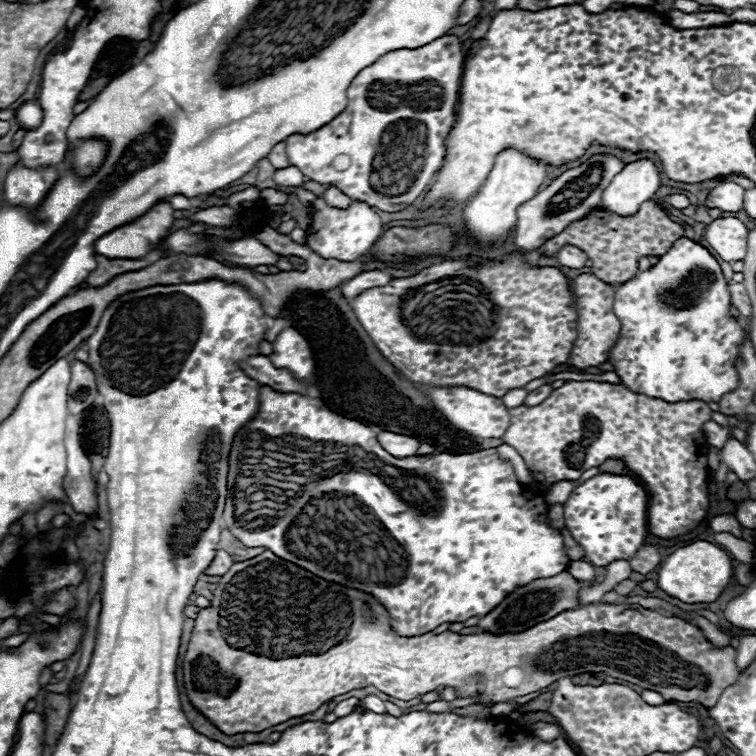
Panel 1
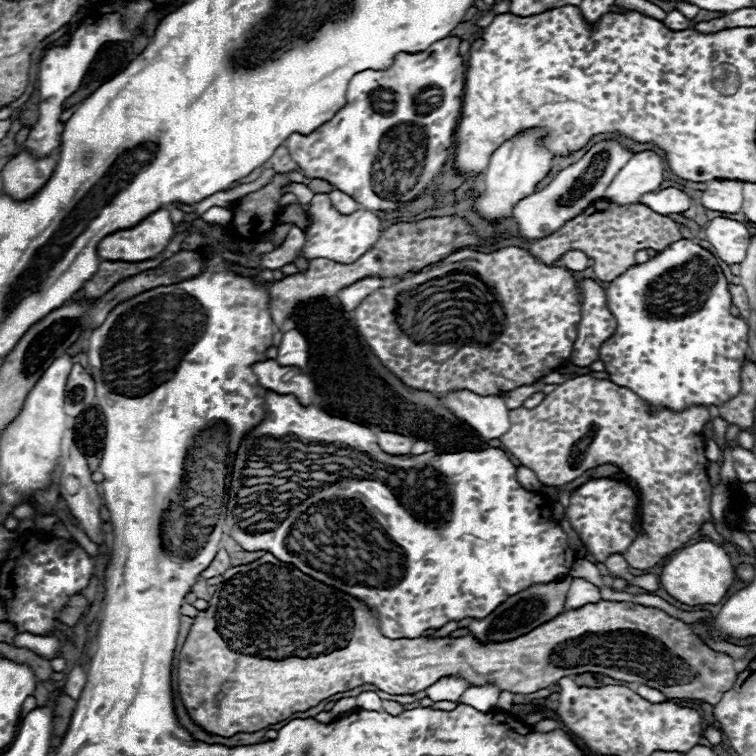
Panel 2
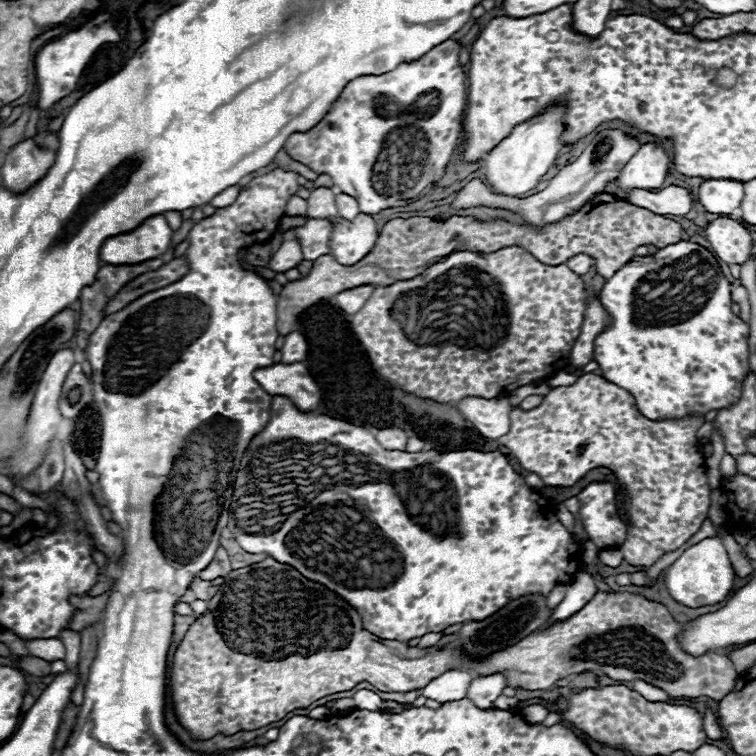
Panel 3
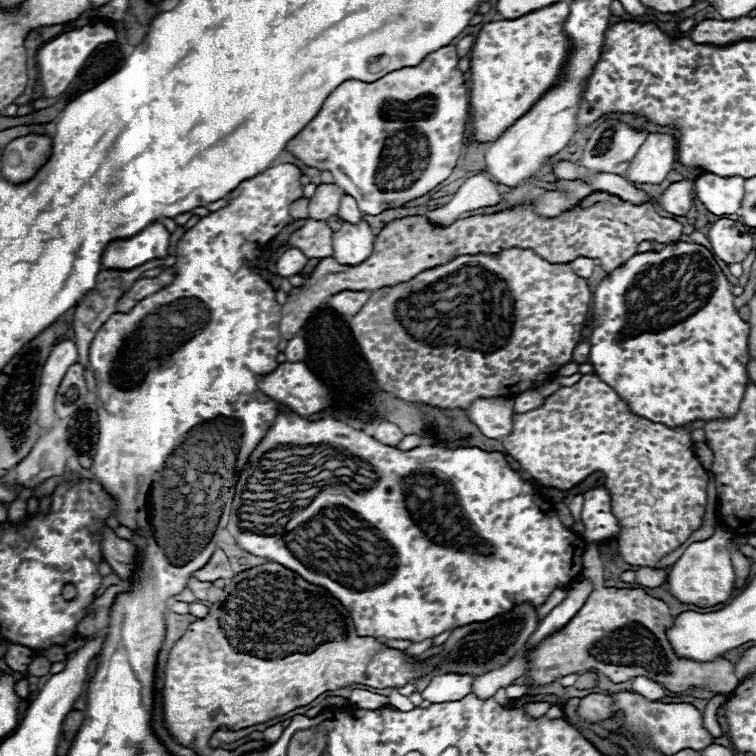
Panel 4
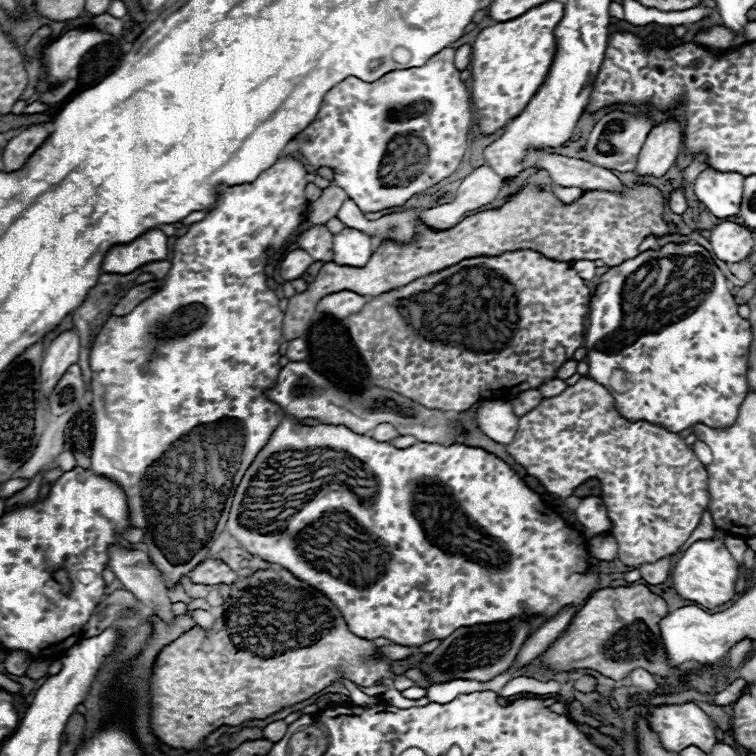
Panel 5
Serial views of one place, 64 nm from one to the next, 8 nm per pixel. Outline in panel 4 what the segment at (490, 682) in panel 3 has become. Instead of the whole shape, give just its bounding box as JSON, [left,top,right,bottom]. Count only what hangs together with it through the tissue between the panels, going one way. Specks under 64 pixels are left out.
[472,656,526,700]

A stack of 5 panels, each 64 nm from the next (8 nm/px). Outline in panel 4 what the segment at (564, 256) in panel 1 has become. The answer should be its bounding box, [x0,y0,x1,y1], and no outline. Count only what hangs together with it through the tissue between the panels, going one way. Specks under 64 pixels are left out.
[570,256,596,278]

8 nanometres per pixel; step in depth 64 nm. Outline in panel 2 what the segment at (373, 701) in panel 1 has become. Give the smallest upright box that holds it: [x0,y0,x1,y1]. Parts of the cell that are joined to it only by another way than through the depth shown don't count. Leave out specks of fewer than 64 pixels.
[356,692,382,712]

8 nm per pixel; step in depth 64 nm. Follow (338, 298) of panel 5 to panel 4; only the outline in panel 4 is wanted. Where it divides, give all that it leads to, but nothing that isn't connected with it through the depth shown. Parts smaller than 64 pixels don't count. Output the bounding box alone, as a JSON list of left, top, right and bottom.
[328,290,370,316]

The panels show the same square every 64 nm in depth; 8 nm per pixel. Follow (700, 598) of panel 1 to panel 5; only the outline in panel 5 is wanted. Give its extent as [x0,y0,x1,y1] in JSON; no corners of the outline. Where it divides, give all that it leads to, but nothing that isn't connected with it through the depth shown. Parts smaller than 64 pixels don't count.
[672,536,738,608]

